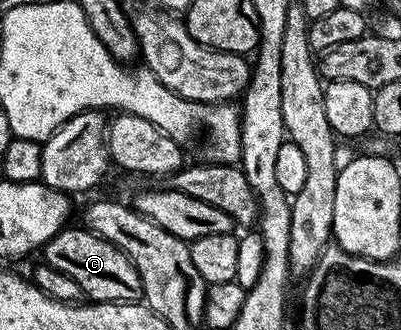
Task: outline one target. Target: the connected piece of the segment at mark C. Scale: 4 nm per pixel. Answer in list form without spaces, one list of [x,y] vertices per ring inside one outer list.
[[[67,228],[52,236],[40,251],[41,257],[46,257],[43,258],[45,265],[56,268],[56,272],[64,272],[64,276],[72,276],[87,299],[95,302],[138,302],[142,298],[142,281],[130,257],[93,230],[81,229]]]

